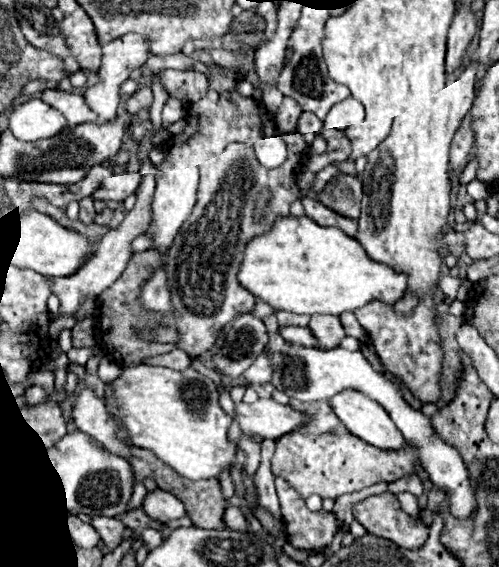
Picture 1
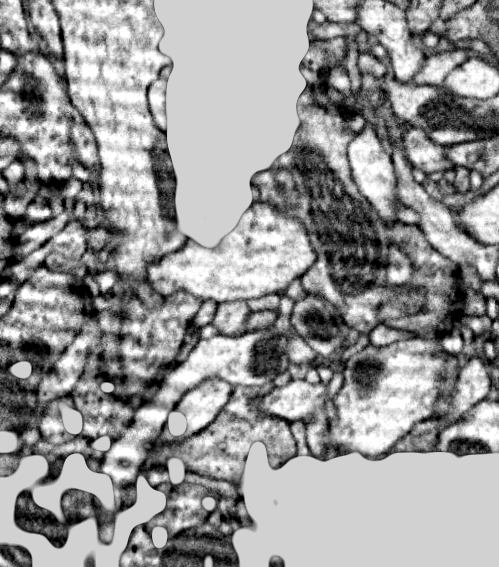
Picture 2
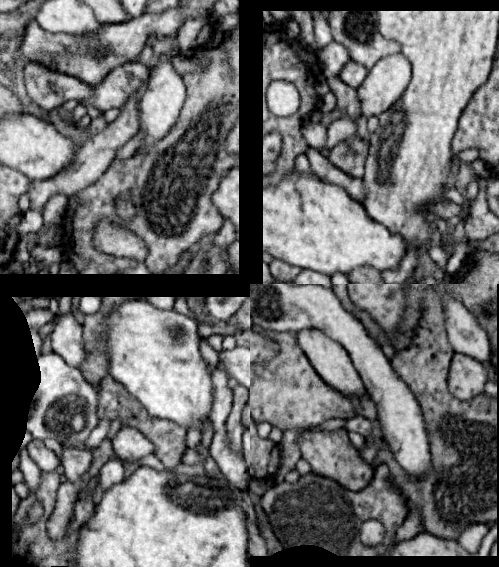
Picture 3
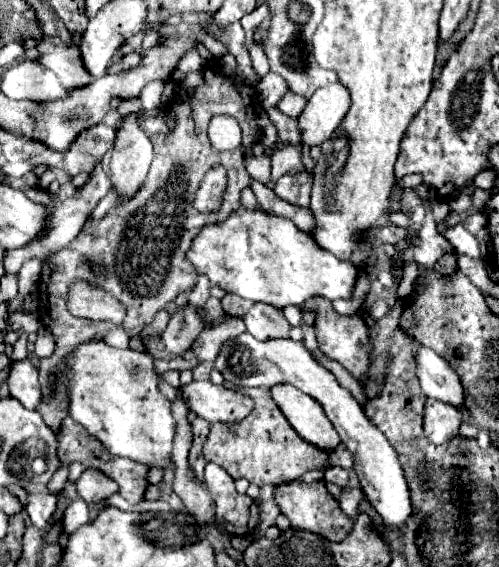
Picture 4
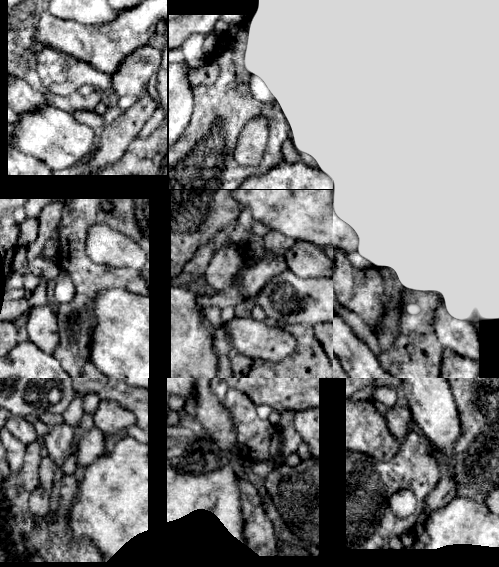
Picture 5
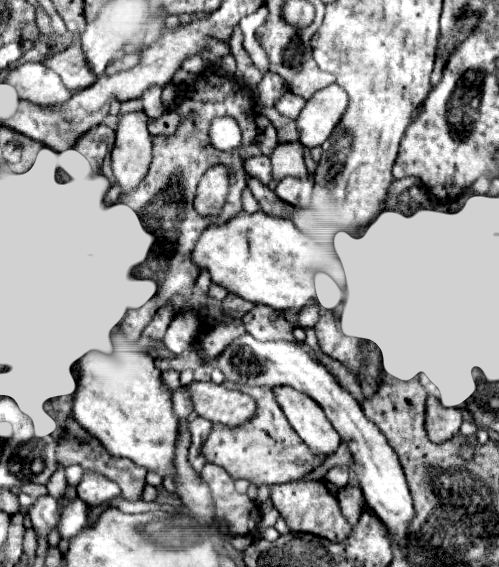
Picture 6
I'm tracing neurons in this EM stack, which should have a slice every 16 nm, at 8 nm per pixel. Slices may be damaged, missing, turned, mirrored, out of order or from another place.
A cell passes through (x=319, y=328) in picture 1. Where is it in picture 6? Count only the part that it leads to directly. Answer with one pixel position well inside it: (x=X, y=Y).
(x=261, y=324)

